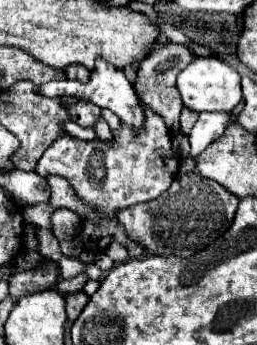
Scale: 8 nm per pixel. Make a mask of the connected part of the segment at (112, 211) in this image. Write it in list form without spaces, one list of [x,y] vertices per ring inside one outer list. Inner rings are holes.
[[[148,107],[146,109],[146,123],[142,133],[134,133],[130,127],[122,125],[118,133],[114,133],[112,145],[106,145],[104,141],[80,141],[76,137],[60,137],[46,149],[42,159],[36,165],[38,175],[48,177],[48,175],[60,175],[66,177],[72,189],[76,191],[76,197],[82,199],[88,205],[94,205],[100,213],[98,223],[92,219],[84,219],[82,223],[82,245],[84,251],[92,253],[102,253],[108,249],[110,243],[120,243],[128,249],[128,255],[132,259],[146,255],[146,249],[138,245],[136,241],[130,241],[126,235],[126,229],[118,223],[116,213],[124,207],[146,203],[162,195],[174,181],[174,175],[178,173],[176,169],[176,153],[172,151],[170,145],[170,131],[164,125],[162,117],[152,113]]]

